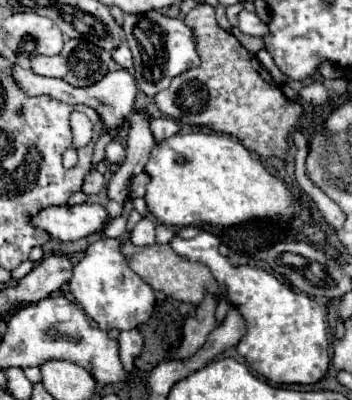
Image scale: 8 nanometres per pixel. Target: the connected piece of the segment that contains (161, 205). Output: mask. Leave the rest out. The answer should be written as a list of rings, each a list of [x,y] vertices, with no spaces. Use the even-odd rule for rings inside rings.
[[[172,135],[170,139],[156,143],[144,173],[150,177],[144,201],[150,213],[168,227],[188,227],[200,223],[232,227],[254,217],[270,217],[274,221],[288,223],[292,235],[302,235],[302,239],[318,245],[326,243],[326,235],[318,225],[306,225],[302,221],[300,203],[286,189],[284,181],[270,175],[268,169],[230,135]]]

